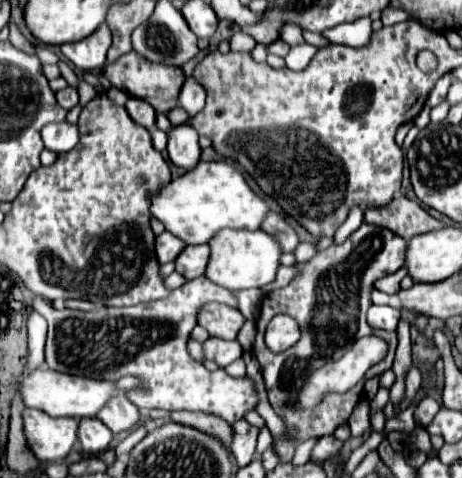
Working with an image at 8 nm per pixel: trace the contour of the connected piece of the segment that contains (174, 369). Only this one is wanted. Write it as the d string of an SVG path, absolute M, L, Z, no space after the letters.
M206 277L188 281L184 287L174 289L166 299L134 307L102 307L84 313L74 309L54 309L50 303L42 301L36 311L48 321L46 365L52 371L86 375L92 379L138 375L150 391L146 395L128 395L128 399L140 409L208 411L234 423L242 419L246 411L256 407L258 397L252 381L248 377L234 379L224 369L208 371L186 351L186 337L190 337L196 327L200 309L212 301L236 307L232 293Z

